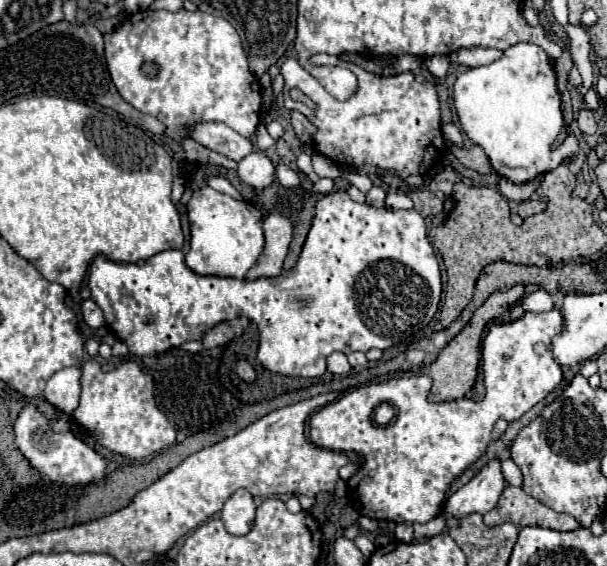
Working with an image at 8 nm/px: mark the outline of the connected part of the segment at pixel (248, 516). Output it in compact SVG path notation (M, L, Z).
M238 489L222 507L222 521L232 535L246 535L256 517L254 497L246 489Z

